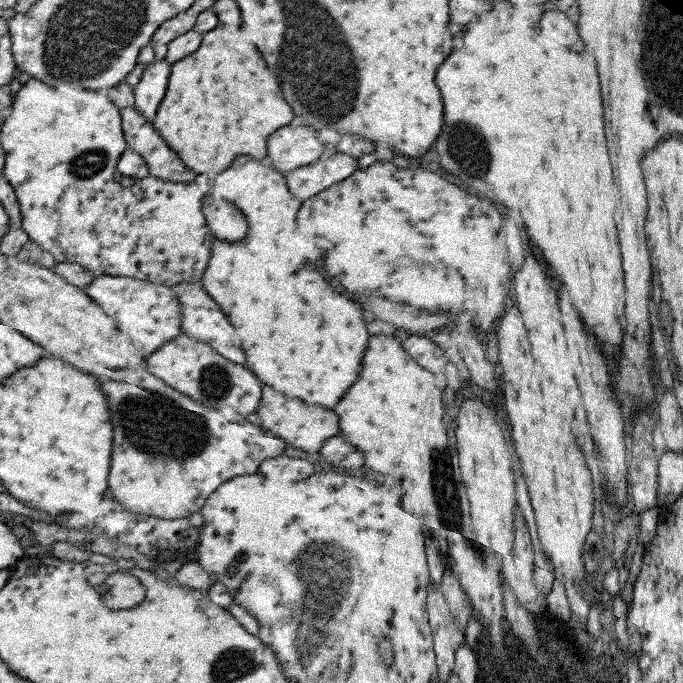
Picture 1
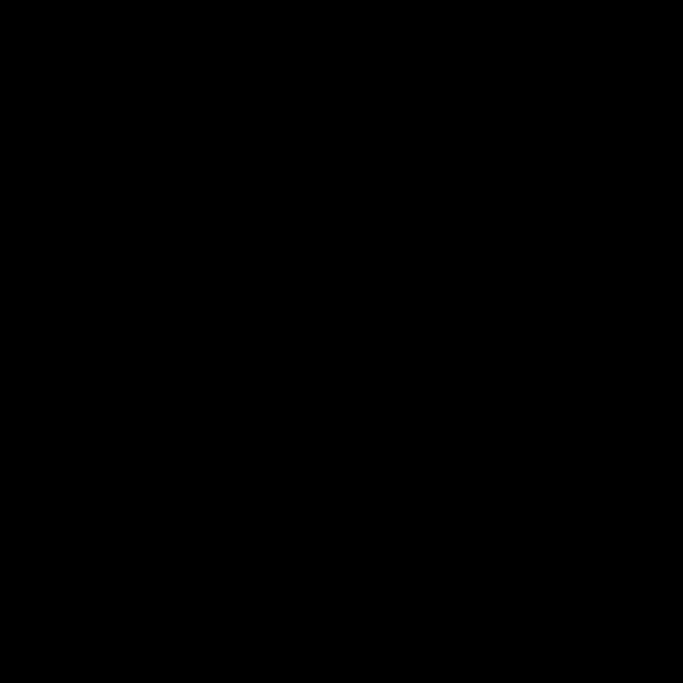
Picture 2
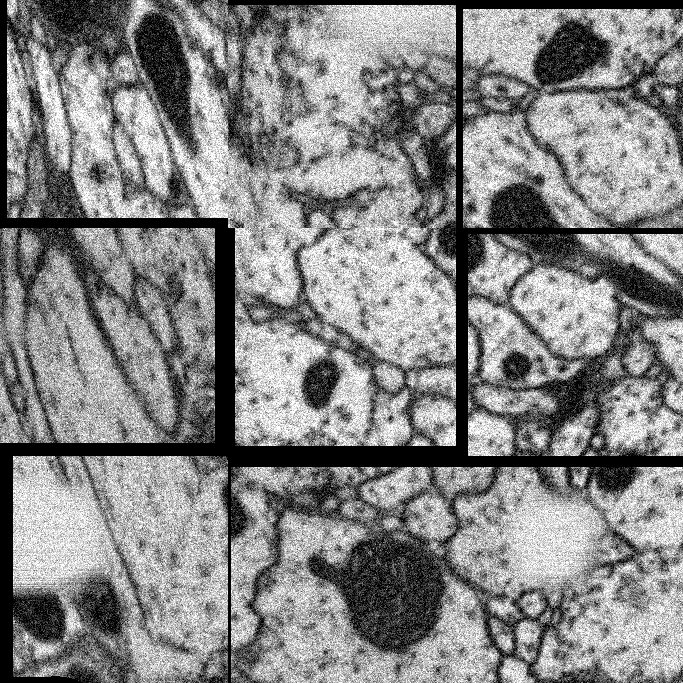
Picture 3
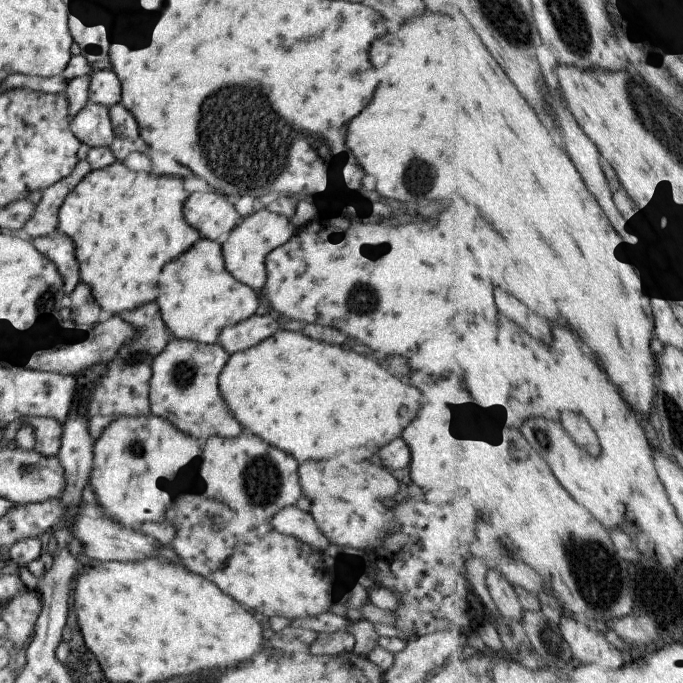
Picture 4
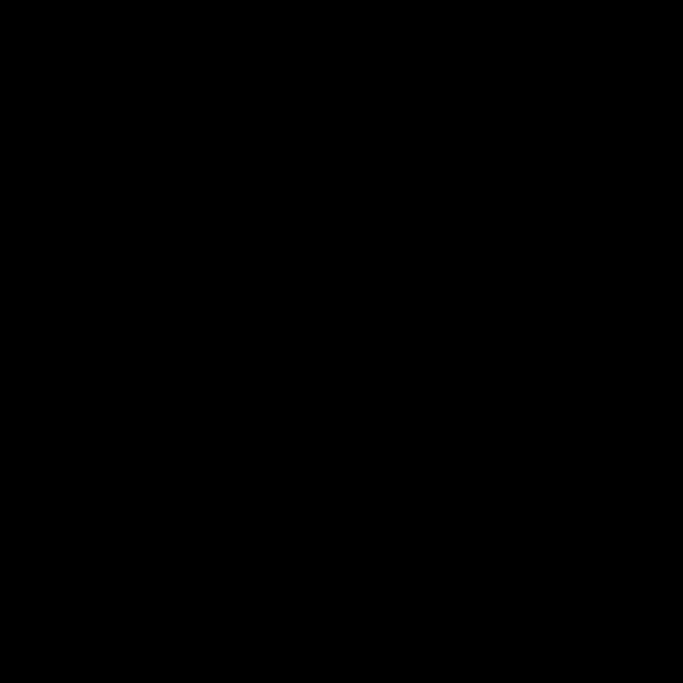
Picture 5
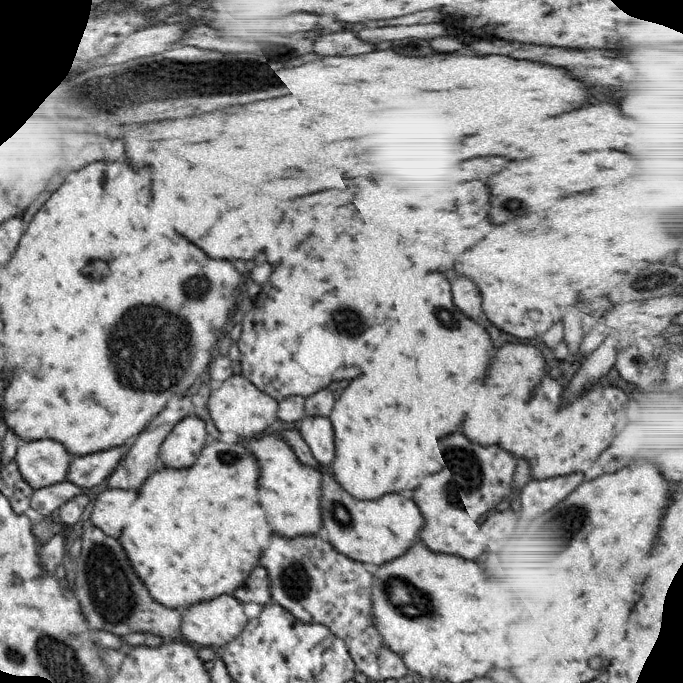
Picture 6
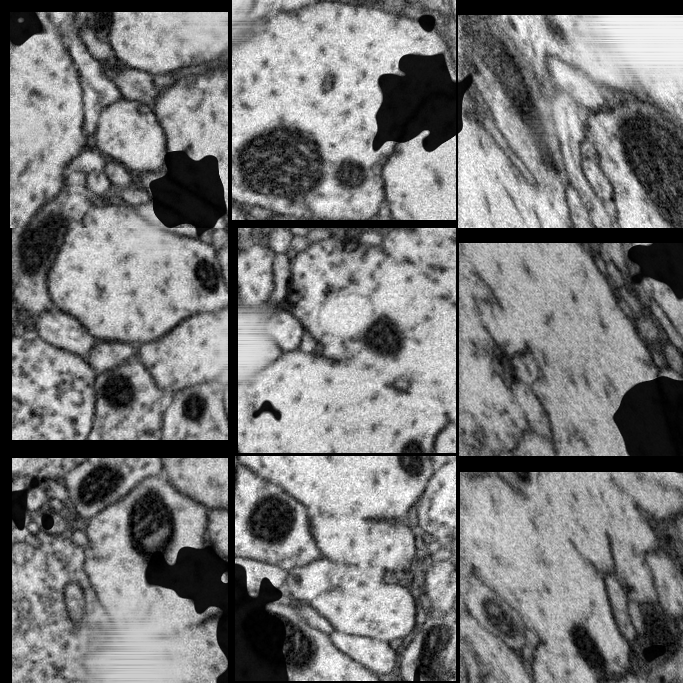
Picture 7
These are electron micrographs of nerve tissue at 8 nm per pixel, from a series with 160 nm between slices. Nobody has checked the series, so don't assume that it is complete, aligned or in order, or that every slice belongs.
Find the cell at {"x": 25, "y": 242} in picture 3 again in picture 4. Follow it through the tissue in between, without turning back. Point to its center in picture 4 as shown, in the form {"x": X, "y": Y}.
{"x": 669, "y": 330}

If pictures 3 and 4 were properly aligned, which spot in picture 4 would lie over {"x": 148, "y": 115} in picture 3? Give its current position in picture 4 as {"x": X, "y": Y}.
{"x": 591, "y": 498}

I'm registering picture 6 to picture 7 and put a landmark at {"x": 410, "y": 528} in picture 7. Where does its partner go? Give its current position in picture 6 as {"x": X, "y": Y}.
{"x": 533, "y": 349}

